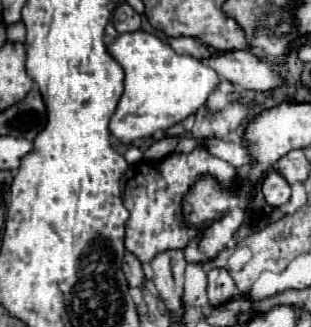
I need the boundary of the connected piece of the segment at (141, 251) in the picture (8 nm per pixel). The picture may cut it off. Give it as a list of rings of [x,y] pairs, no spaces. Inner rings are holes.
[[[196,147],[188,155],[174,153],[162,161],[140,161],[128,167],[122,177],[122,201],[130,211],[130,219],[126,223],[126,249],[142,263],[150,263],[158,253],[168,249],[184,249],[188,241],[196,237],[198,231],[192,225],[182,223],[180,199],[204,173],[214,175],[222,185],[230,185],[238,179],[238,169],[216,159],[204,147]]]

